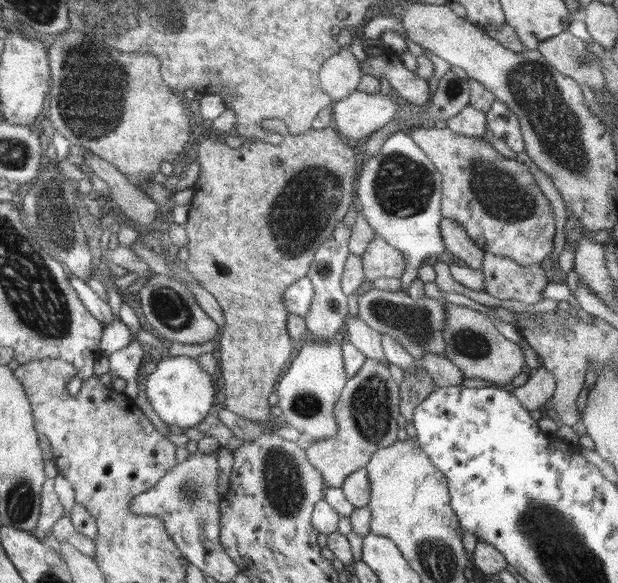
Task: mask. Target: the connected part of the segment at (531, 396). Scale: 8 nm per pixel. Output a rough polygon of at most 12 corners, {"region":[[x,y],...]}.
{"region":[[539,367],[512,393],[528,410],[547,404],[554,376]]}

